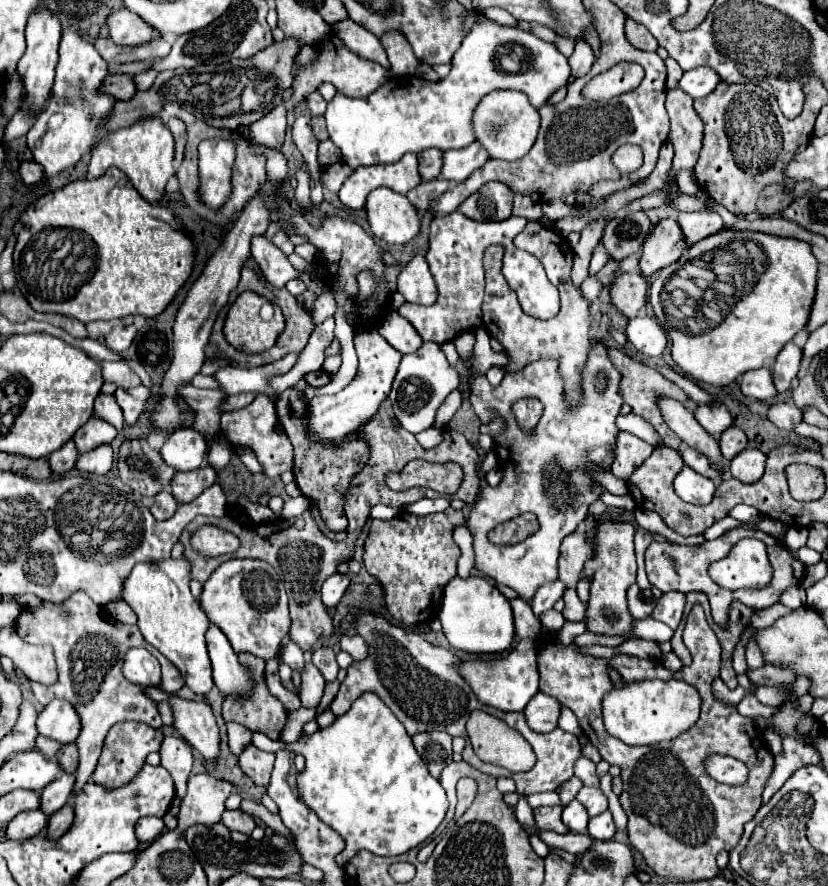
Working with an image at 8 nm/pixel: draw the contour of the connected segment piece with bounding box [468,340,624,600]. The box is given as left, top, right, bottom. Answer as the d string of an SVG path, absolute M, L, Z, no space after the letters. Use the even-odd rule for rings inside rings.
M592 340L582 378L584 398L574 410L566 410L564 406L562 380L556 372L556 362L552 360L536 360L516 374L506 374L496 388L490 386L484 376L472 380L470 402L478 418L488 422L490 414L486 408L494 408L508 420L508 430L500 438L494 438L496 454L502 464L500 468L504 472L502 484L496 488L482 488L468 518L468 526L476 538L476 568L498 584L514 588L522 600L532 600L542 584L558 578L558 548L562 538L576 530L586 518L588 506L598 500L598 494L602 492L602 486L596 486L596 490L590 488L592 480L584 474L584 464L598 462L606 468L612 464L612 442L618 434L614 418L624 400L618 394L620 372L608 360L604 342ZM600 374L604 374L608 382L602 392L596 388L596 376ZM520 398L538 398L544 404L544 414L532 430L522 430L512 414L512 404ZM524 512L536 514L540 522L540 528L532 536L516 546L496 546L488 540L488 532L502 522L502 516L518 516Z

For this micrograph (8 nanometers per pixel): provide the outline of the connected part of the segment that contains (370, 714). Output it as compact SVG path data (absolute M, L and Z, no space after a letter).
M364 692L350 710L338 716L330 726L320 728L310 736L300 736L294 743L273 741L260 732L253 732L252 743L259 749L268 752L277 752L287 749L300 752L306 758L304 770L298 774L298 792L302 802L316 812L316 816L336 830L344 842L346 850L338 854L338 864L344 866L358 850L370 850L378 856L398 856L408 852L410 848L428 840L448 810L448 798L442 784L430 776L426 764L414 750L412 738L392 714L392 710L376 696L374 692Z

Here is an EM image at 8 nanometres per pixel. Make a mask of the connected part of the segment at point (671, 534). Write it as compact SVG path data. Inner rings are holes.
M636 508L634 516L636 516L636 522L638 522L644 530L654 532L654 534L660 534L660 536L664 536L664 538L670 540L670 542L676 542L676 544L694 544L694 542L702 544L702 542L704 542L702 536L688 536L688 538L680 536L680 534L674 532L670 526L666 526L666 522L664 522L656 512L652 512L652 510Z

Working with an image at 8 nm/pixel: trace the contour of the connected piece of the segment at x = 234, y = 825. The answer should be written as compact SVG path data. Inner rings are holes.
M226 810L222 814L222 824L228 828L228 830L238 830L242 834L250 834L254 828L256 828L256 822L252 816L244 814L242 810Z

